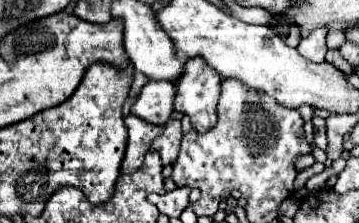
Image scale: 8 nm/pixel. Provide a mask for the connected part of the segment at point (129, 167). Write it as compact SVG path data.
M128 115L126 127L128 127L128 145L122 161L122 173L134 173L136 169L142 167L144 155L150 149L152 139L162 133L164 125L152 125L136 115Z

